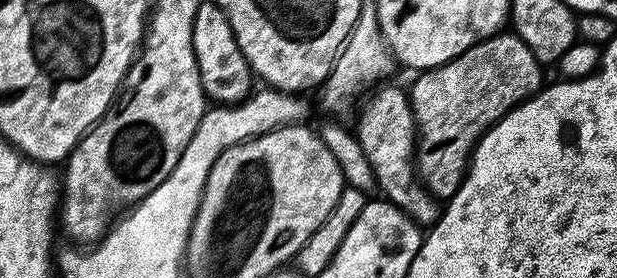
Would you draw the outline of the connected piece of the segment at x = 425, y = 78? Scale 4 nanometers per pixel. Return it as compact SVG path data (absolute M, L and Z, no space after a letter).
M498 32L490 38L475 43L467 52L455 56L447 64L418 73L413 90L408 91L409 103L413 105L413 119L417 121L417 144L415 147L415 169L422 186L438 200L447 200L461 186L463 163L471 147L480 140L489 127L496 124L508 110L533 97L542 89L542 63L523 44L523 40L512 32Z

